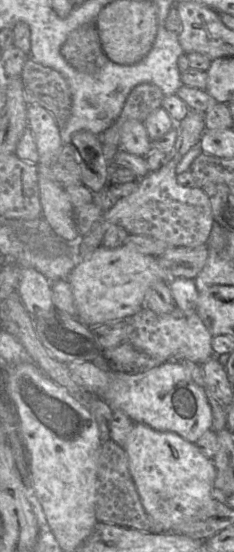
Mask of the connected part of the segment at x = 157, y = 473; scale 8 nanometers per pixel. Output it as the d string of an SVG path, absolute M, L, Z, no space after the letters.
M134 423L123 446L128 460L128 470L134 482L140 502L146 514L161 527L163 532L172 532L173 527L190 519L213 496L216 469L213 461L200 453L194 443L169 431L157 431L143 423Z

